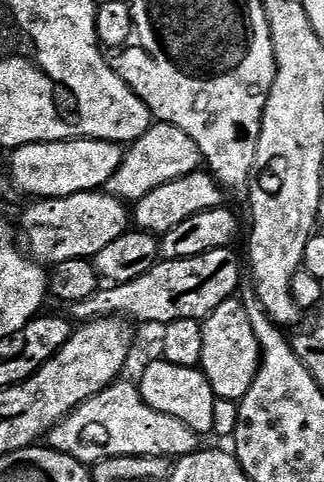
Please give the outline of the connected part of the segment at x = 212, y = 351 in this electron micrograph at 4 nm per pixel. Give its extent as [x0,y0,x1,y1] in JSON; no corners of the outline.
[199,297,260,403]

